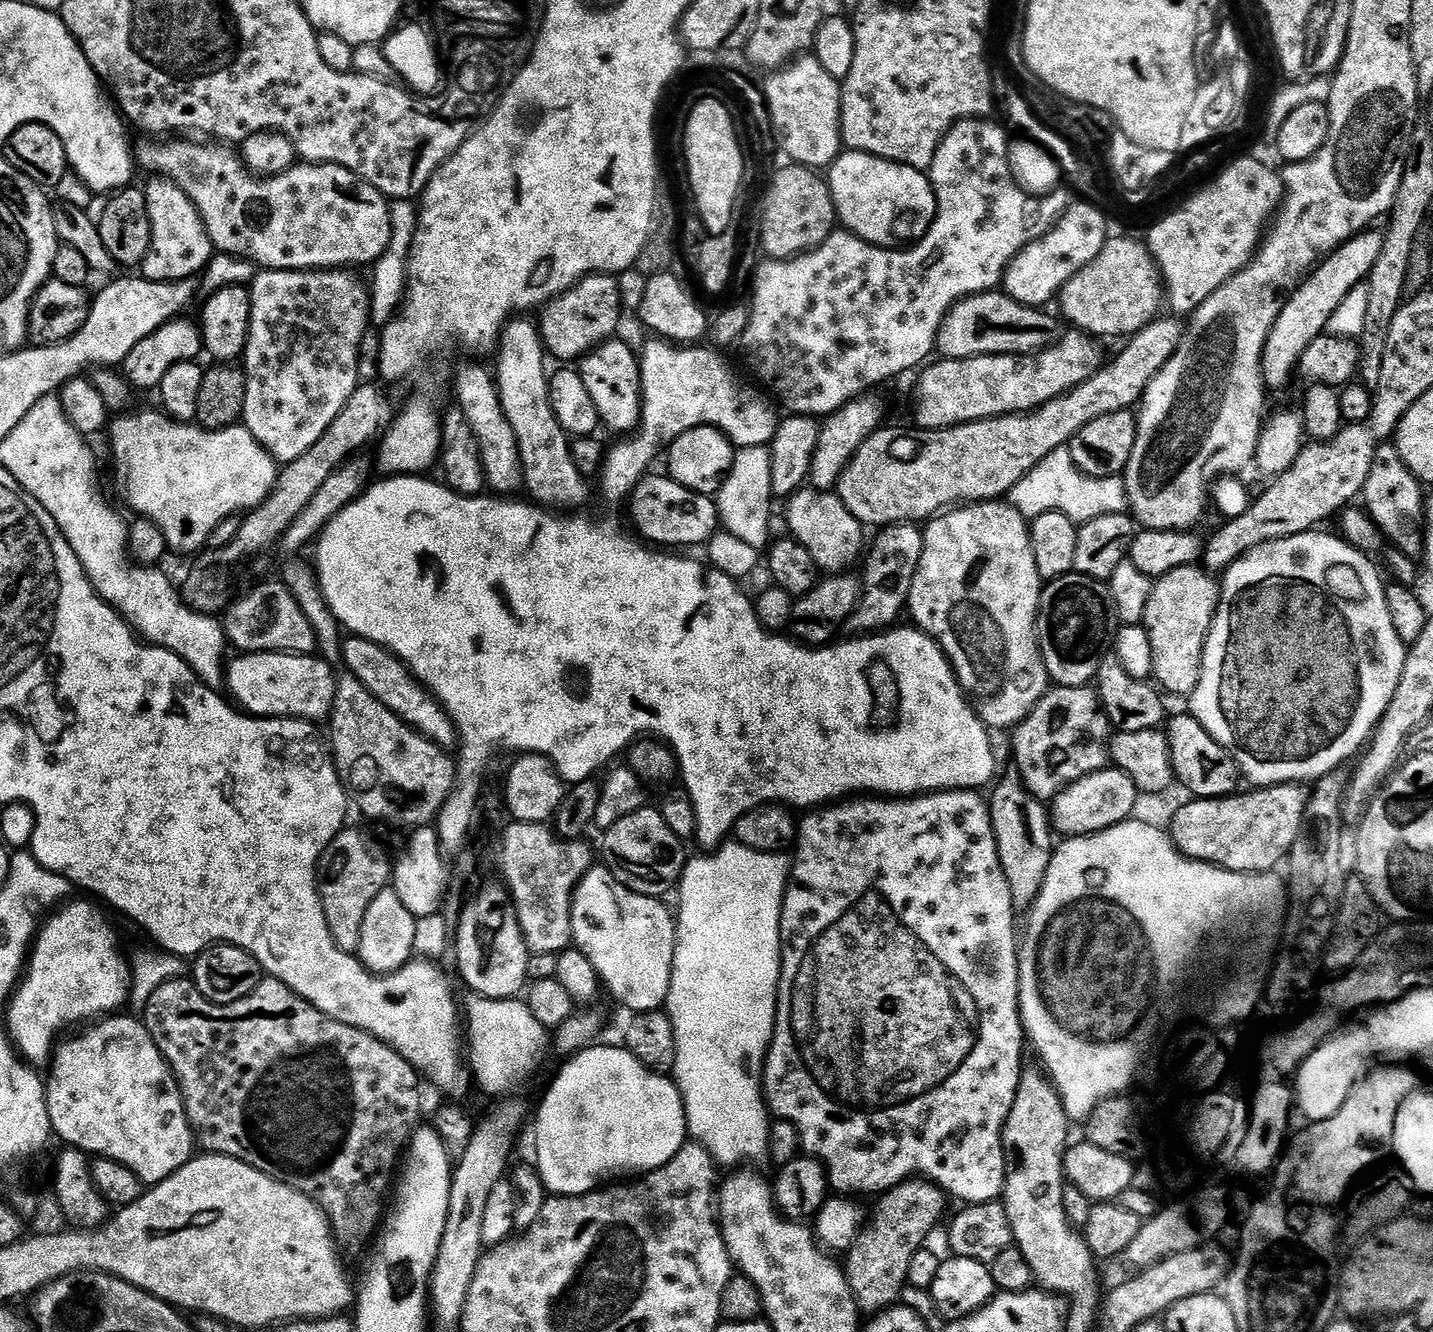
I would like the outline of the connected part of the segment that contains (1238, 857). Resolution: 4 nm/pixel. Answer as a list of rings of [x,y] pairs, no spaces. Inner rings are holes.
[[[1277,782],[1273,788],[1260,788],[1257,792],[1241,791],[1239,794],[1220,796],[1216,800],[1189,799],[1189,804],[1182,805],[1172,816],[1171,838],[1181,855],[1189,856],[1192,860],[1205,860],[1231,872],[1271,873],[1288,860],[1289,853],[1301,839],[1302,832],[1296,828],[1296,820],[1306,820],[1310,799],[1309,793],[1304,793],[1304,790],[1298,784]]]

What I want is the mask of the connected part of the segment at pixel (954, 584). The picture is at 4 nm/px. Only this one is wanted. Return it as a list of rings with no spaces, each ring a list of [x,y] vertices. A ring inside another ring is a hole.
[[[986,500],[983,504],[969,504],[957,507],[955,510],[945,511],[943,514],[927,521],[923,529],[924,552],[921,554],[920,565],[917,573],[914,574],[912,592],[909,594],[907,607],[912,610],[915,627],[923,630],[925,634],[932,637],[939,644],[944,655],[947,656],[952,671],[955,672],[960,686],[964,690],[964,695],[968,697],[976,715],[983,722],[985,728],[995,730],[995,728],[1007,728],[1012,730],[1017,725],[1023,723],[1025,719],[1035,710],[1039,702],[1047,697],[1050,691],[1050,677],[1048,667],[1044,661],[1042,651],[1042,640],[1036,637],[1036,615],[1040,612],[1040,583],[1042,577],[1040,567],[1036,561],[1036,552],[1032,548],[1032,538],[1030,535],[1030,524],[1018,509],[1012,507],[1008,502],[1000,500]]]

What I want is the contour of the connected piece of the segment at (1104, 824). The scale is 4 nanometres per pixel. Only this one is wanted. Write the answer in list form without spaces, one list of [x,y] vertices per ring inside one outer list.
[[[1108,766],[1070,782],[1053,800],[1050,814],[1059,835],[1062,833],[1066,838],[1092,835],[1131,819],[1138,798],[1140,791],[1133,780],[1119,768]]]

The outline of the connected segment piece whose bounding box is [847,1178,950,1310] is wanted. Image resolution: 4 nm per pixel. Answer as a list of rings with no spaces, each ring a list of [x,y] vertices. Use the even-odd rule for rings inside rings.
[[[923,1178],[905,1181],[877,1200],[880,1201],[876,1204],[876,1213],[870,1216],[872,1228],[865,1227],[850,1249],[852,1262],[847,1273],[854,1295],[862,1300],[866,1296],[876,1296],[877,1309],[883,1310],[899,1301],[896,1299],[912,1272],[912,1263],[920,1247],[943,1218],[950,1200],[938,1185]]]

